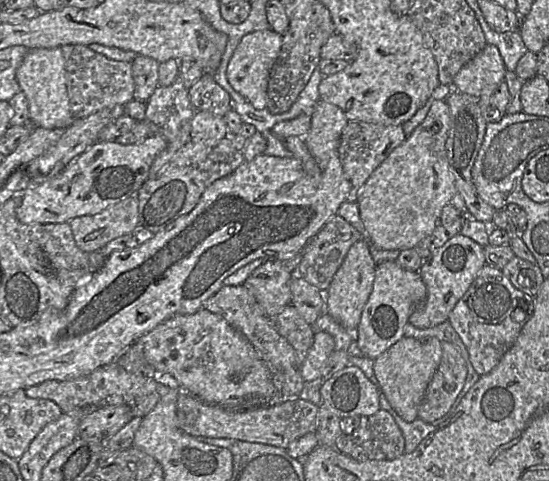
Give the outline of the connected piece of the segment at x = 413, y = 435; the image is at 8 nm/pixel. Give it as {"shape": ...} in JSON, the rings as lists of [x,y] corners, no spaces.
{"shape":[[[376,384],[374,385],[379,394],[380,408],[388,411],[393,416],[404,436],[405,453],[411,453],[434,430],[435,426],[423,421],[419,417],[412,422],[405,421],[388,402],[381,387]]]}

